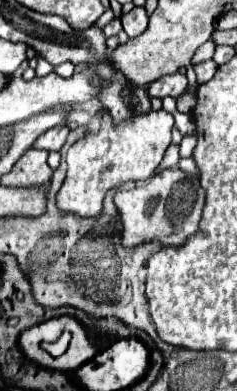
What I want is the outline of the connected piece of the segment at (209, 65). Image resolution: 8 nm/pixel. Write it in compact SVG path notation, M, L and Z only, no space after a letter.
M205 60L205 62L201 62L201 64L195 64L193 68L195 68L195 72L197 72L197 80L199 80L199 84L203 84L203 82L207 82L207 80L215 74L217 64L215 64L213 60Z

